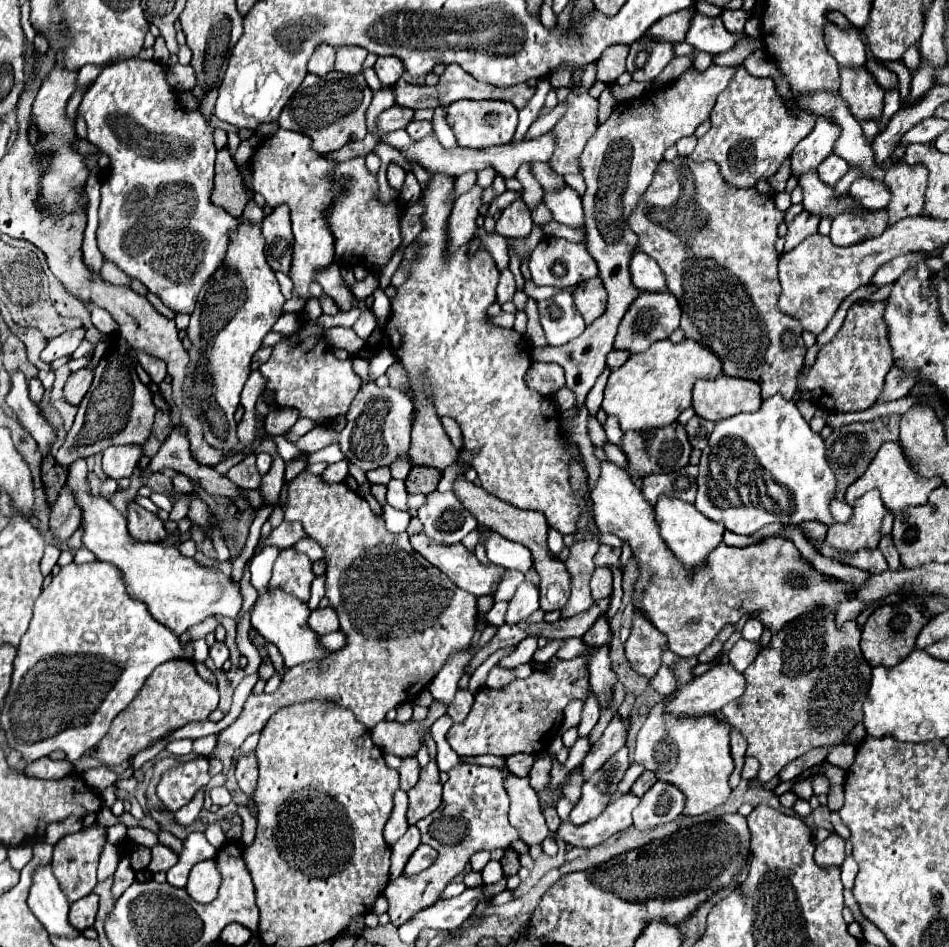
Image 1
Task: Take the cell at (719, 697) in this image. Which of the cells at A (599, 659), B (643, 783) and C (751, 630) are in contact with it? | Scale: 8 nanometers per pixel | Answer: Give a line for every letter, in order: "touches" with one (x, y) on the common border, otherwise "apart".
A: apart
B: apart
C: apart

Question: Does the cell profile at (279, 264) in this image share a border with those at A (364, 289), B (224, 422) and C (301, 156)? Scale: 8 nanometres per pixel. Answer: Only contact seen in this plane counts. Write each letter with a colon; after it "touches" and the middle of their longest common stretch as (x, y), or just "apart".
A: apart
B: touches (263, 250)
C: touches (291, 232)

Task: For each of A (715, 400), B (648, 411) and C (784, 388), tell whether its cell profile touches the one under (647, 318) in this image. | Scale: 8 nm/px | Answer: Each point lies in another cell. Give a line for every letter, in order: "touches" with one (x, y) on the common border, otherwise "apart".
A: apart
B: touches (649, 346)
C: touches (678, 304)

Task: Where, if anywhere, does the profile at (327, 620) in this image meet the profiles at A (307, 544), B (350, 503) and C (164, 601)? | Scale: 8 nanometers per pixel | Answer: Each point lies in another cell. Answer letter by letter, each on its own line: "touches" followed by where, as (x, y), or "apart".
A: apart
B: touches (336, 616)
C: apart

